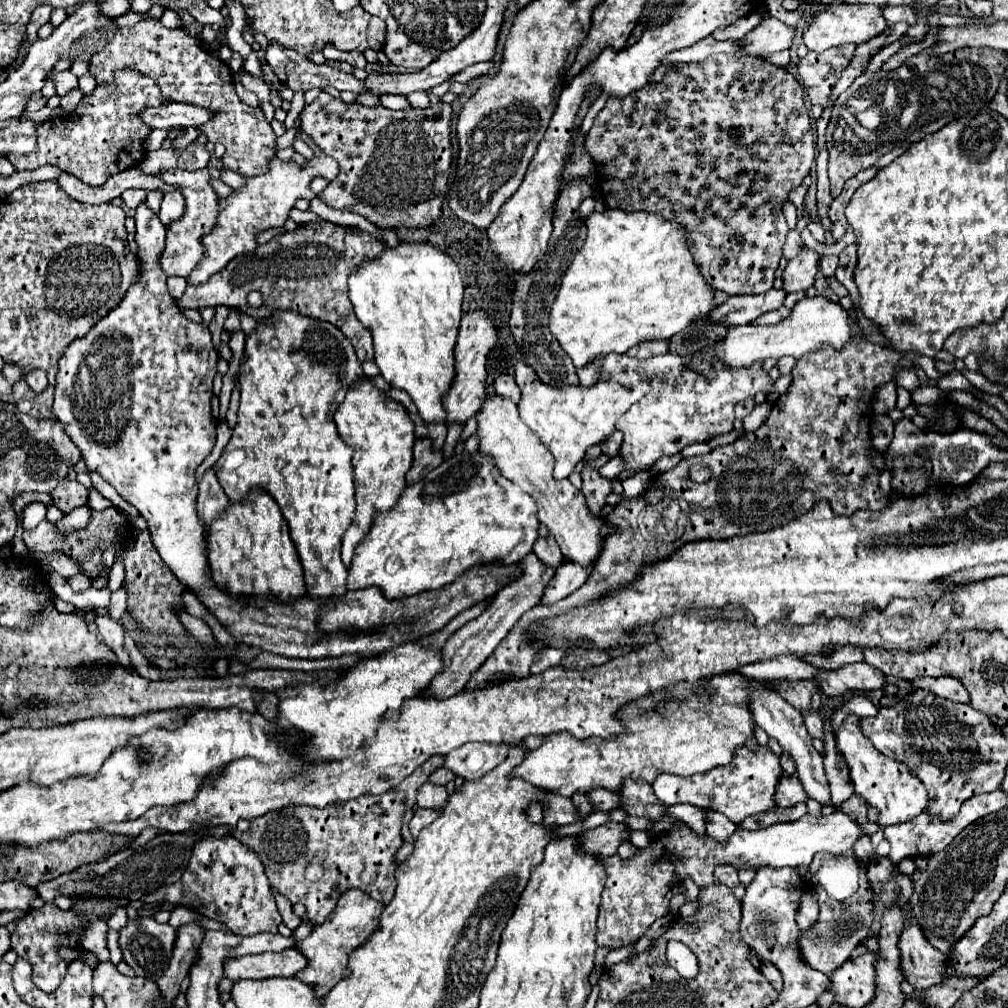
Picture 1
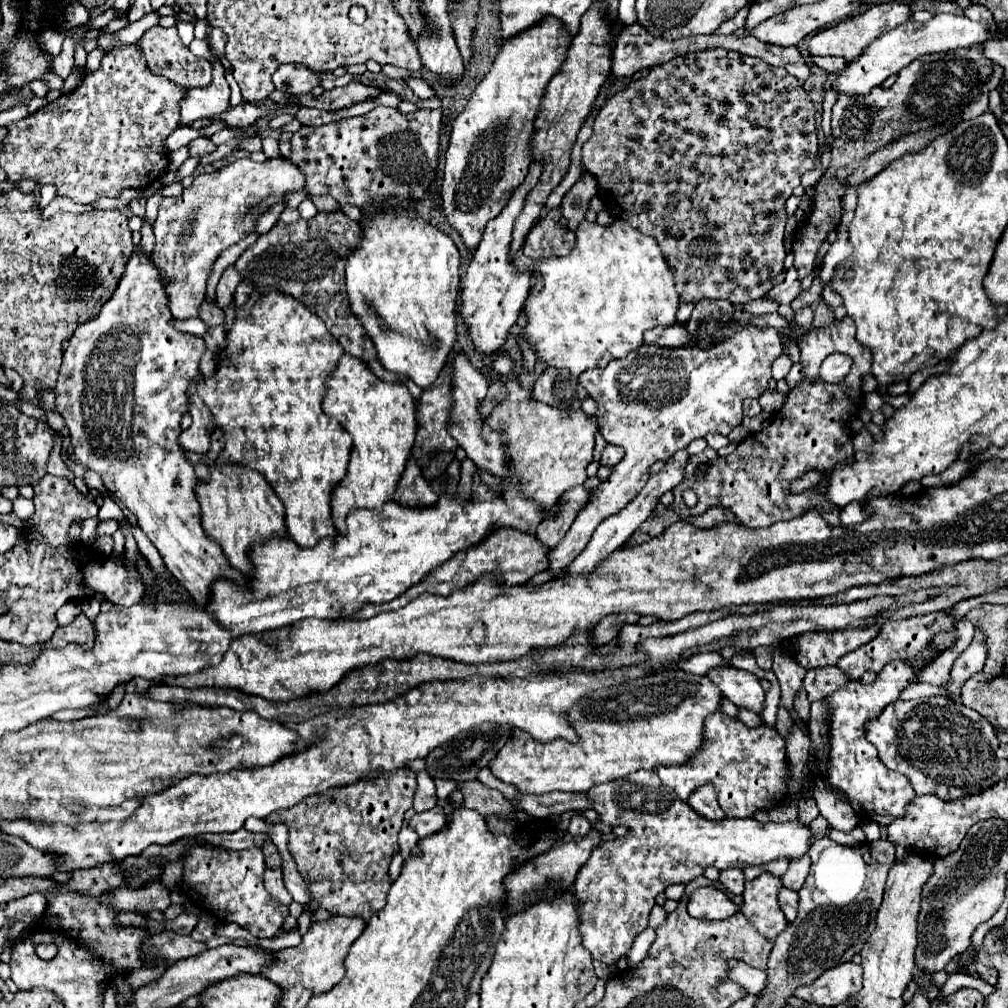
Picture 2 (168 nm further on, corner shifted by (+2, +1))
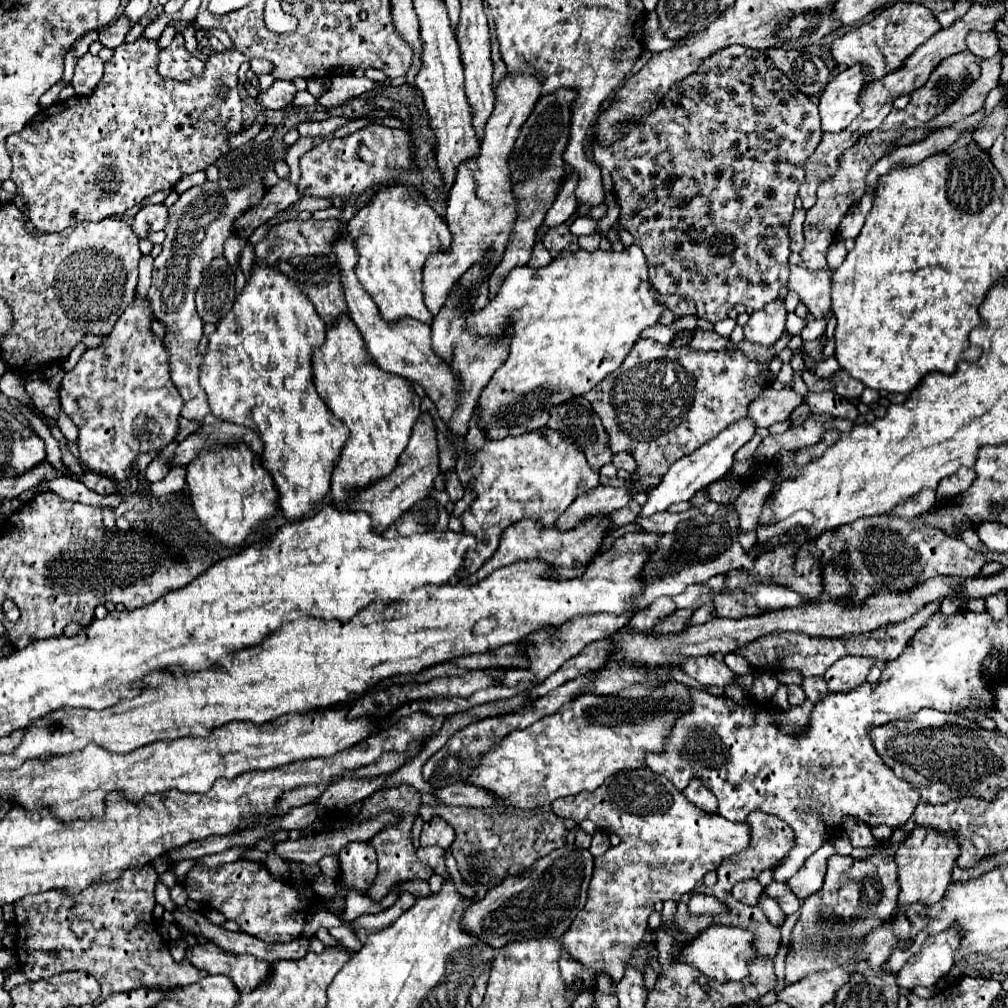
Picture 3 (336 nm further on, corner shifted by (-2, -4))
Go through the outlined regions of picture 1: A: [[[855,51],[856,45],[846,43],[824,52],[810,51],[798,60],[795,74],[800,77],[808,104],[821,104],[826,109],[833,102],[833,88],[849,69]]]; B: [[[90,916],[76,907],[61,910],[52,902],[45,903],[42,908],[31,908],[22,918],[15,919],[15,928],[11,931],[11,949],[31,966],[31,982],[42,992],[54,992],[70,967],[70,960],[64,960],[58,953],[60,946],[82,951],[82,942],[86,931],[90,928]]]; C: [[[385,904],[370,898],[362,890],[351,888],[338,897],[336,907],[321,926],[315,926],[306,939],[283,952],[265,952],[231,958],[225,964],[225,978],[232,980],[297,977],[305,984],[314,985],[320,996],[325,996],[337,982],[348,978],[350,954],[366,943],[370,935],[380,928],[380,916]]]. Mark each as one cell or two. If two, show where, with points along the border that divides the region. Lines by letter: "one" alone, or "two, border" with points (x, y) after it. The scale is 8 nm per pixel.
A: one
B: one
C: two, border (296, 945), (305, 955), (306, 959), (306, 967), (297, 976)

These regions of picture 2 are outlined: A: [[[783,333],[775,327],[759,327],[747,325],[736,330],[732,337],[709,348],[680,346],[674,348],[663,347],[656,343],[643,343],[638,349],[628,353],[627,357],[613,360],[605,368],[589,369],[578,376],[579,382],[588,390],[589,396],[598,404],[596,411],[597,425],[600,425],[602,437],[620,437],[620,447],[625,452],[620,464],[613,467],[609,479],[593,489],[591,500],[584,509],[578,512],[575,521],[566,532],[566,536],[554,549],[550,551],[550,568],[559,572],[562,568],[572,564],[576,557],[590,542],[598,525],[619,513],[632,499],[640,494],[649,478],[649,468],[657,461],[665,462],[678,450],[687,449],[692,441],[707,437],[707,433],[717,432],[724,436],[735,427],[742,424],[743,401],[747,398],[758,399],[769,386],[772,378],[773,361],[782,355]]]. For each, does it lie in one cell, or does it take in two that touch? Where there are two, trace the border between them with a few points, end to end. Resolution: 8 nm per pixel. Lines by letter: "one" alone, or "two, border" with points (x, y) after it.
A: one

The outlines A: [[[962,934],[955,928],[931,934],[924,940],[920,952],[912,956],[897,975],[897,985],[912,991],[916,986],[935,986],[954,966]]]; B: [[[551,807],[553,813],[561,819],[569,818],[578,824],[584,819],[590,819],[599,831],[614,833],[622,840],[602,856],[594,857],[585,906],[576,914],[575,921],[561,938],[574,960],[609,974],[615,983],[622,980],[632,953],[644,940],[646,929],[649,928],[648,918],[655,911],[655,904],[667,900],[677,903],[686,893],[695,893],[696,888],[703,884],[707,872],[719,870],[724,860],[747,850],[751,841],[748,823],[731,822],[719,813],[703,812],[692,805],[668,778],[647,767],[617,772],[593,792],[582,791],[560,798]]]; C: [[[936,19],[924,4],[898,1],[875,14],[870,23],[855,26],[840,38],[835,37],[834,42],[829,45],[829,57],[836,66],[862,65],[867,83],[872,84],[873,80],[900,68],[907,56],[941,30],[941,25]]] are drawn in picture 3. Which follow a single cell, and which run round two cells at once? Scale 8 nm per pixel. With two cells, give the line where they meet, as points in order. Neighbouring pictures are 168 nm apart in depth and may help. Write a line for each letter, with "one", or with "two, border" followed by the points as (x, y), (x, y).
A: one
B: one
C: one

